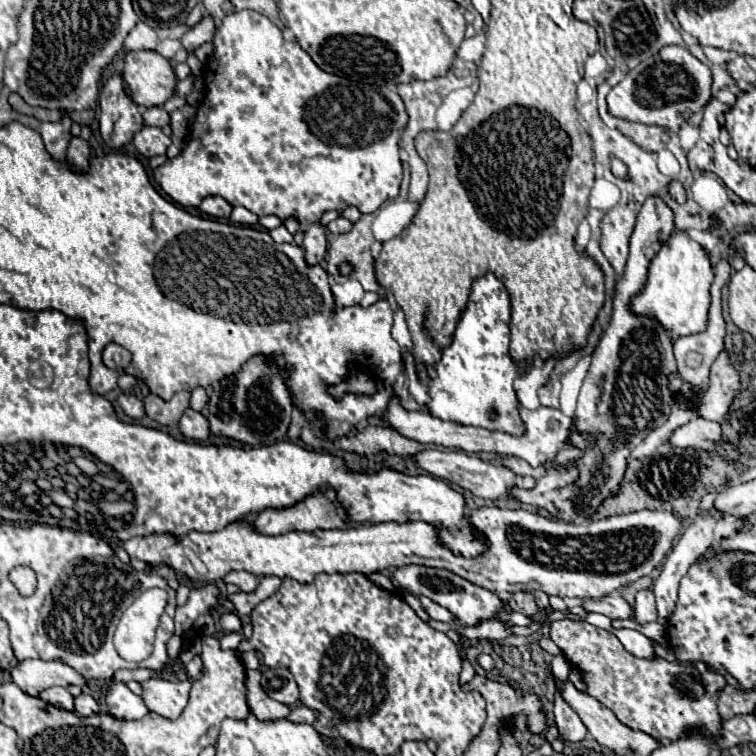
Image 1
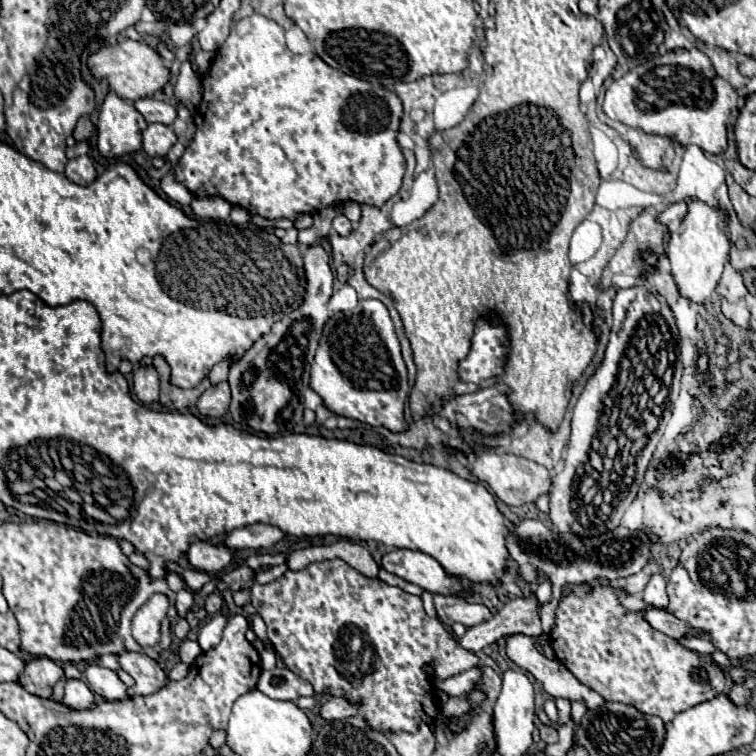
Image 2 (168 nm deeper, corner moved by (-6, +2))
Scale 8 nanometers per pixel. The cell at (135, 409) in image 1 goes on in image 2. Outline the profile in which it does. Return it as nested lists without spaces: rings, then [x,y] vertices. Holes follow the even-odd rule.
[[[139,366],[133,372],[133,390],[139,402],[143,404],[153,404],[159,398],[159,376],[155,368],[143,368]]]

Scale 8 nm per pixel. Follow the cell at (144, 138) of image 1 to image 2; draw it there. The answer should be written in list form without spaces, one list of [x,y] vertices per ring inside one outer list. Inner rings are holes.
[[[149,124],[147,130],[143,132],[143,150],[151,158],[167,156],[167,152],[175,142],[177,142],[177,136],[167,124]]]

